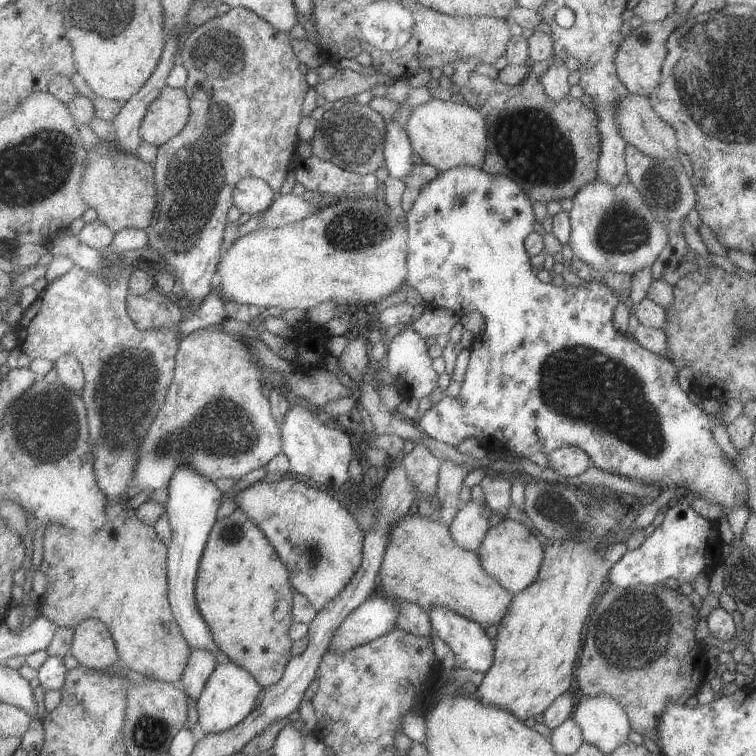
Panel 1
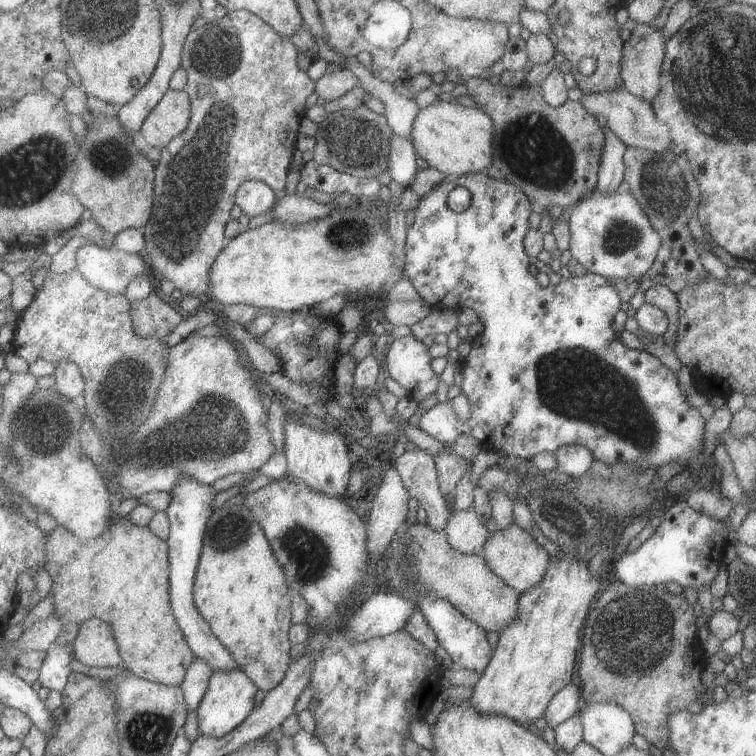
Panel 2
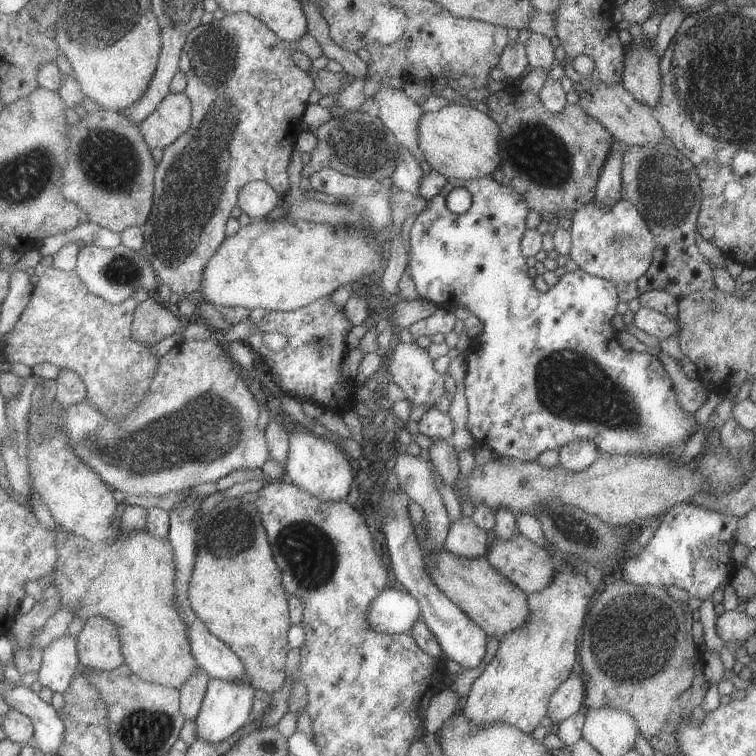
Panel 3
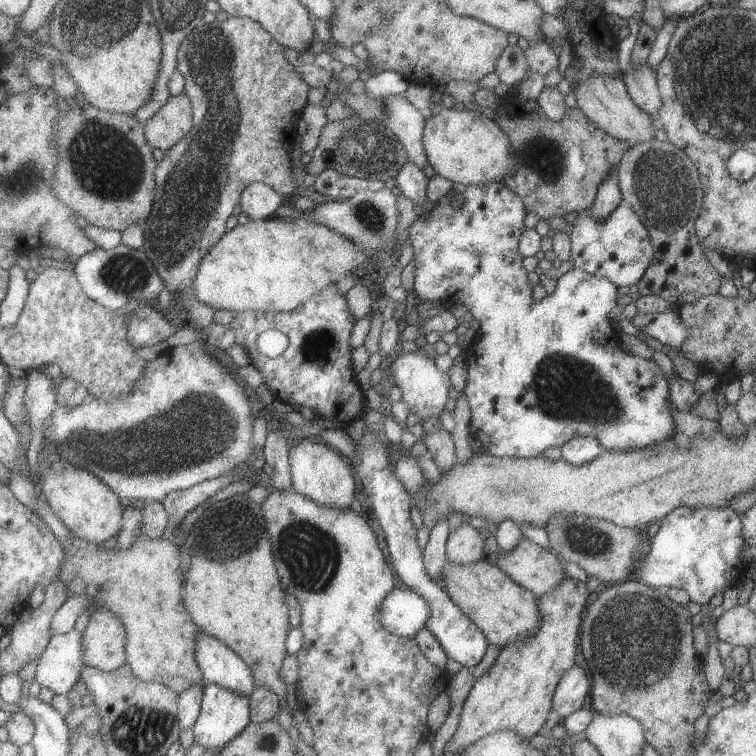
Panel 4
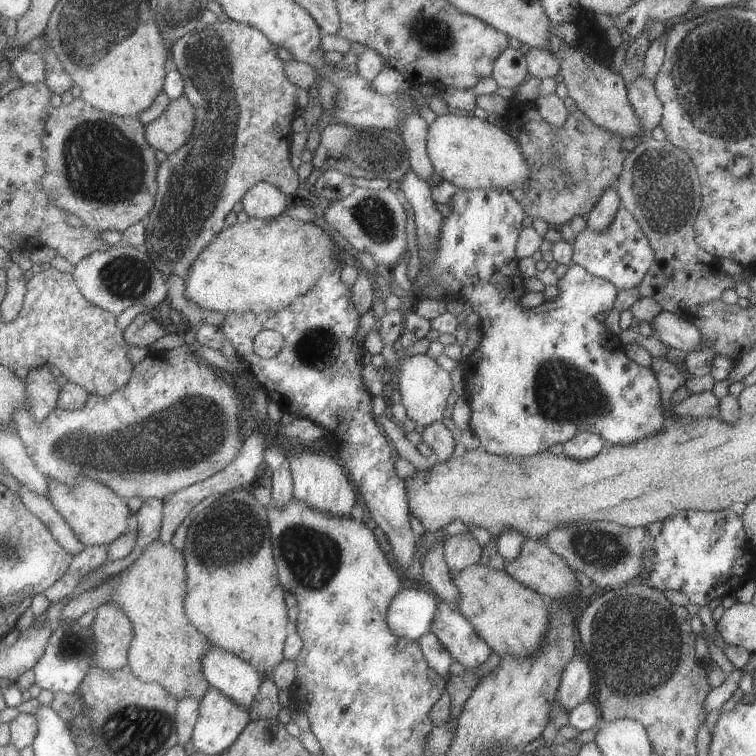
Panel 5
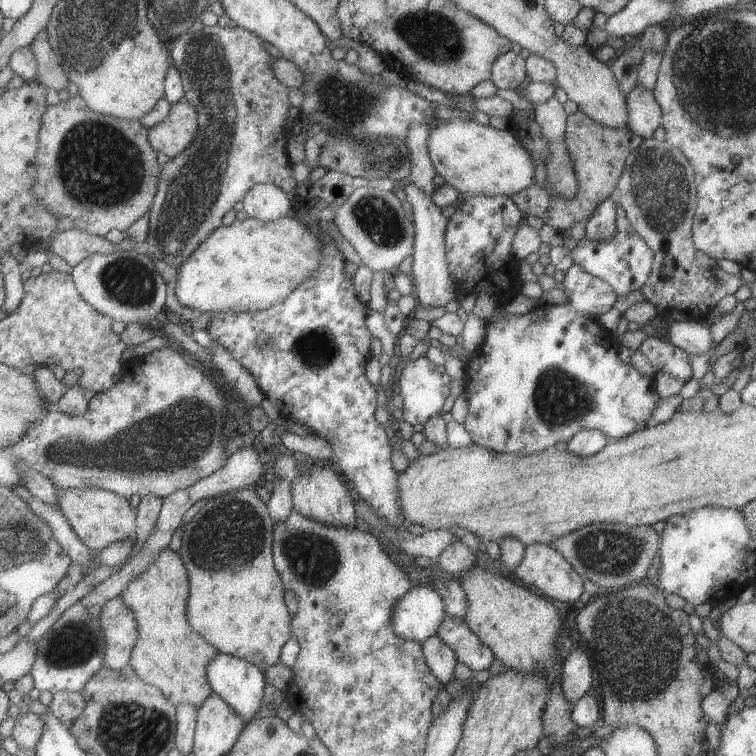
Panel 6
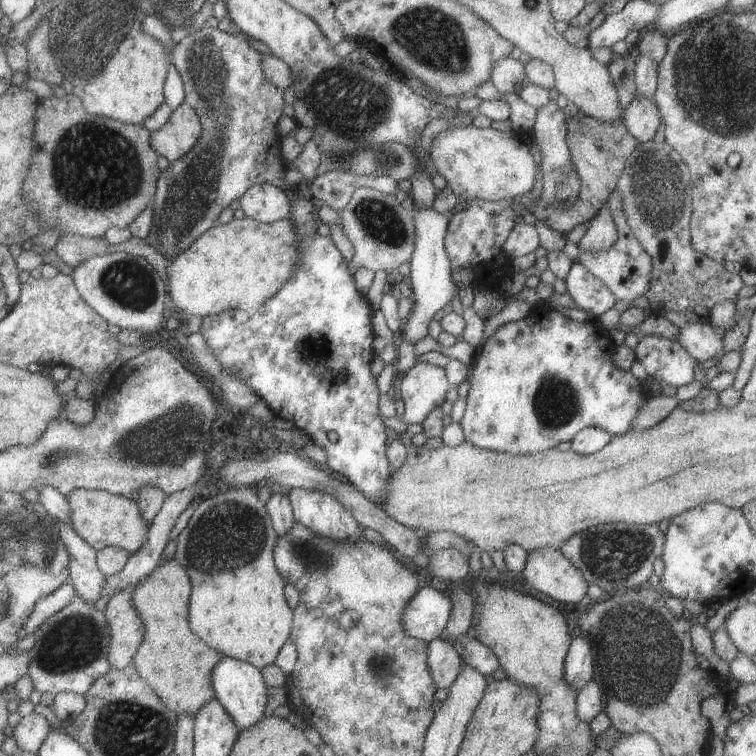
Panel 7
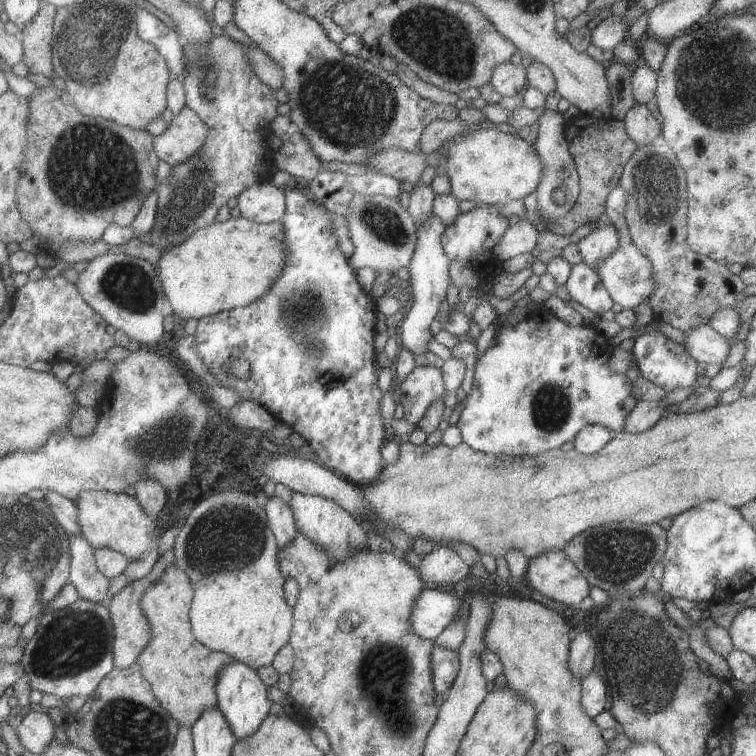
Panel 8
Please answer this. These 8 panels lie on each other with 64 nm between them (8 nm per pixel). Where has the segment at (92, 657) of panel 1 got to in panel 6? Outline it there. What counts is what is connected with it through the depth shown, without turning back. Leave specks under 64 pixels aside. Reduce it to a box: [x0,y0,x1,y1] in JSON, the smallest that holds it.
[99,596,139,670]

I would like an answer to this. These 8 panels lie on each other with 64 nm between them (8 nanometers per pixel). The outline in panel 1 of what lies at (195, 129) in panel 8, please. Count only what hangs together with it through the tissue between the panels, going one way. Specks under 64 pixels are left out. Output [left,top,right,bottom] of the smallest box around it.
[141,85,190,147]

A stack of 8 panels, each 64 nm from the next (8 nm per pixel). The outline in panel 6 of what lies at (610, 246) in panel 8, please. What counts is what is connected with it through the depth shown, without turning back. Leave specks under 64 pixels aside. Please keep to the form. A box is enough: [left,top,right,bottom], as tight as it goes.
[585,197,617,241]

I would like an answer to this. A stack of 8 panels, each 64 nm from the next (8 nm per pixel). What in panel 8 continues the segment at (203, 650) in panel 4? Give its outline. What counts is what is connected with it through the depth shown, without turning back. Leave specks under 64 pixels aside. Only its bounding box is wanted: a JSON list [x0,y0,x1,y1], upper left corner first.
[216,661,270,739]

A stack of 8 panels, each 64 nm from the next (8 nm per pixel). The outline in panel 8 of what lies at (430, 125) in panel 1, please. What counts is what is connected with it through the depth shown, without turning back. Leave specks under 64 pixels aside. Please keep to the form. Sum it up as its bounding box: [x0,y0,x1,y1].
[436,129,543,205]

